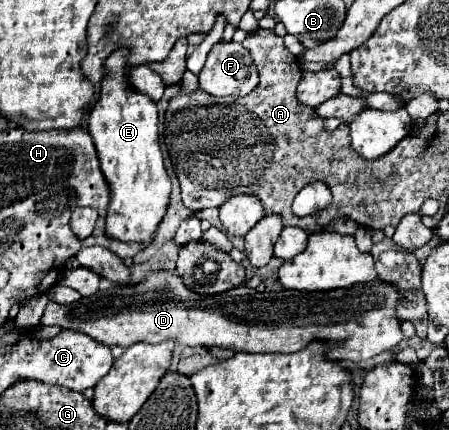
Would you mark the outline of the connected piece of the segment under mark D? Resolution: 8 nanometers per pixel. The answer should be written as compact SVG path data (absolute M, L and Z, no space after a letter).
M161 269L151 271L135 285L117 285L107 293L85 297L73 305L59 305L49 299L41 325L83 331L109 347L129 347L139 341L155 345L177 341L189 347L207 349L221 347L249 353L293 353L313 339L343 339L343 345L333 347L329 357L357 363L395 351L401 343L401 319L395 317L399 297L399 289L381 279L331 291L283 289L281 293L259 293L241 285L209 297L187 289L175 271Z

